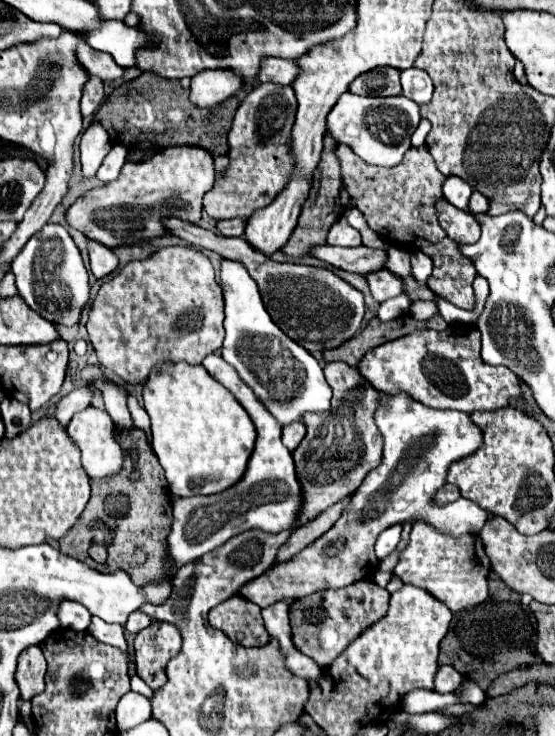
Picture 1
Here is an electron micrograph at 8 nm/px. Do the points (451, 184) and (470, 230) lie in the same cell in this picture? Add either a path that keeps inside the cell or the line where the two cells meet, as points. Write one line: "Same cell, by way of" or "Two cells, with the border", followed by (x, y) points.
Two cells, with the border (443, 198), (446, 198), (446, 201), (454, 205), (454, 207), (464, 210), (466, 213), (472, 214)

